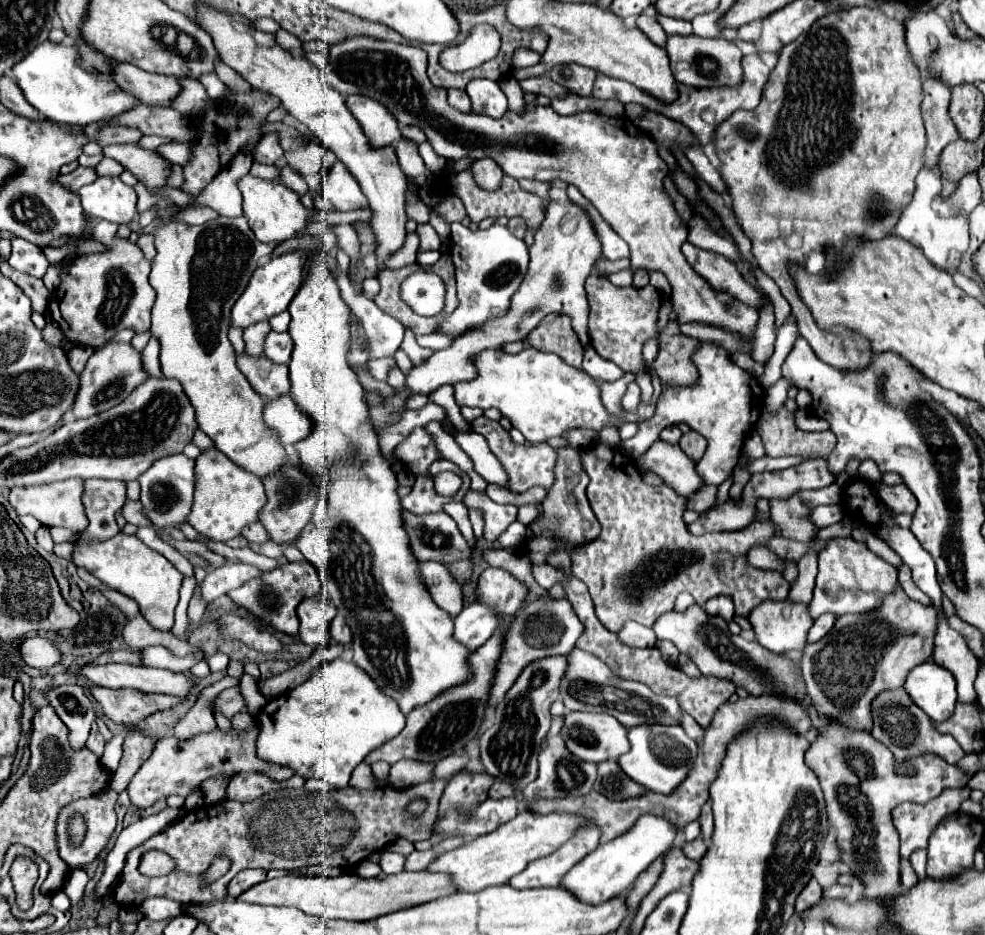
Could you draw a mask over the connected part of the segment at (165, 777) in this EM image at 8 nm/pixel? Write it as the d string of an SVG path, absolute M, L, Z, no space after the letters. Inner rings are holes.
M253 724L249 730L211 730L207 734L195 734L189 740L177 740L177 738L161 738L155 744L155 750L151 758L139 768L131 784L127 786L129 798L135 806L145 808L153 806L159 798L167 798L169 794L187 796L195 790L201 790L201 784L207 778L221 776L221 774L237 774L237 772L261 772L267 774L273 782L289 780L295 772L291 768L279 768L277 764L263 764L259 756L255 756L255 740L259 736L259 726Z

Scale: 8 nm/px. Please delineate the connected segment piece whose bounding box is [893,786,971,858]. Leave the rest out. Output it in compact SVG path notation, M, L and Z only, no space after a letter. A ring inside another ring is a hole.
M969 788L943 790L937 800L923 804L903 802L893 810L893 824L901 836L901 858L909 858L915 850L927 848L927 840L933 828L945 814L959 812L963 800L969 798Z

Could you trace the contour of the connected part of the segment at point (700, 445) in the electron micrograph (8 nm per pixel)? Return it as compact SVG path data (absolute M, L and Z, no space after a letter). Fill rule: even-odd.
M689 430L689 432L685 432L685 434L681 436L679 446L681 446L681 450L683 450L689 458L701 460L703 454L705 454L705 448L707 448L707 440L705 440L701 434Z

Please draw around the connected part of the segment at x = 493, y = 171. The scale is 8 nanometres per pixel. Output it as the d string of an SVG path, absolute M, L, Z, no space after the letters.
M483 158L483 160L475 160L471 164L471 174L473 174L473 180L479 182L479 188L487 190L487 192L493 192L493 190L499 190L501 188L501 181L503 178L503 171L493 160L489 158Z

